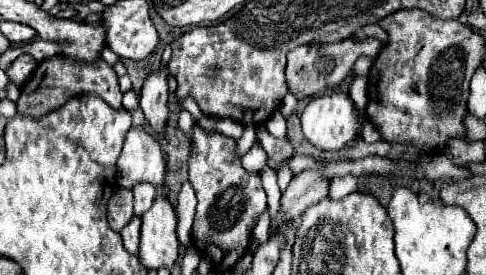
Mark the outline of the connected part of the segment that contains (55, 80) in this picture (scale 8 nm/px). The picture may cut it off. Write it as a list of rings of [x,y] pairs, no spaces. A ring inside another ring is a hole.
[[[55,55],[51,59],[41,61],[35,69],[35,77],[31,77],[21,87],[17,111],[19,111],[19,115],[41,117],[47,111],[61,107],[69,99],[69,95],[75,95],[75,93],[95,93],[95,95],[101,95],[111,107],[115,107],[115,109],[121,107],[121,95],[123,93],[119,89],[117,75],[109,63],[105,63],[101,57],[95,59],[93,63],[85,63],[79,59],[65,57],[65,55]]]

